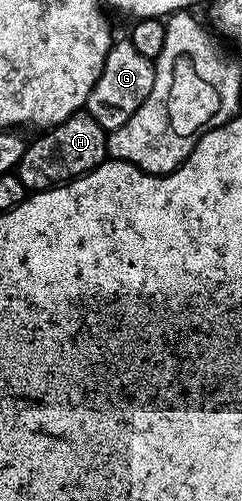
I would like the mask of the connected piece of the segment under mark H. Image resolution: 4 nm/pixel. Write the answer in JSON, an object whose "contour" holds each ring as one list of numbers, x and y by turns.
{"contour":[[78,114,67,118,61,124,42,131,38,140,30,139,25,145,25,153,17,163,16,173,23,186,30,192,45,192,58,184,68,184,70,180,84,176,92,168,106,159,105,142,107,129,99,126,95,118,88,114]]}

